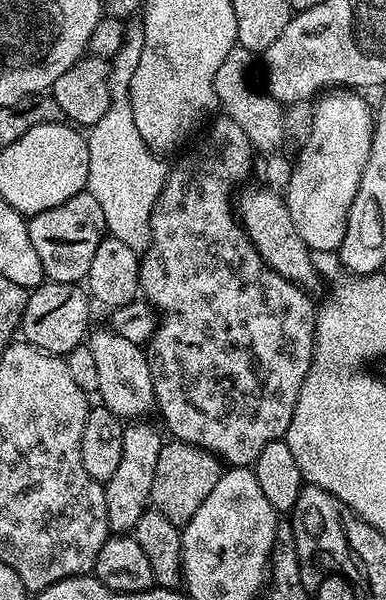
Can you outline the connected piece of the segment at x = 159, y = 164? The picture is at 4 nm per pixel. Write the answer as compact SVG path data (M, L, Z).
M134 23L125 27L122 48L110 60L110 108L106 108L106 116L102 116L102 120L91 126L86 134L90 148L90 172L86 190L102 207L107 233L130 244L130 248L137 252L143 252L152 241L150 216L168 178L169 167L164 166L165 159L161 155L149 150L146 140L142 140L134 124L129 88L144 47L143 25Z

